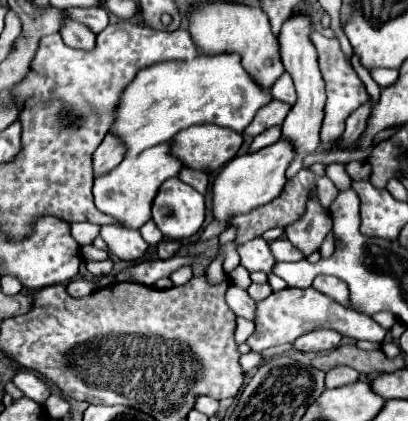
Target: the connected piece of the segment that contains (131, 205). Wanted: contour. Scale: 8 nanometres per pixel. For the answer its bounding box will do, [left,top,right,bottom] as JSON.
[94,142,180,230]

